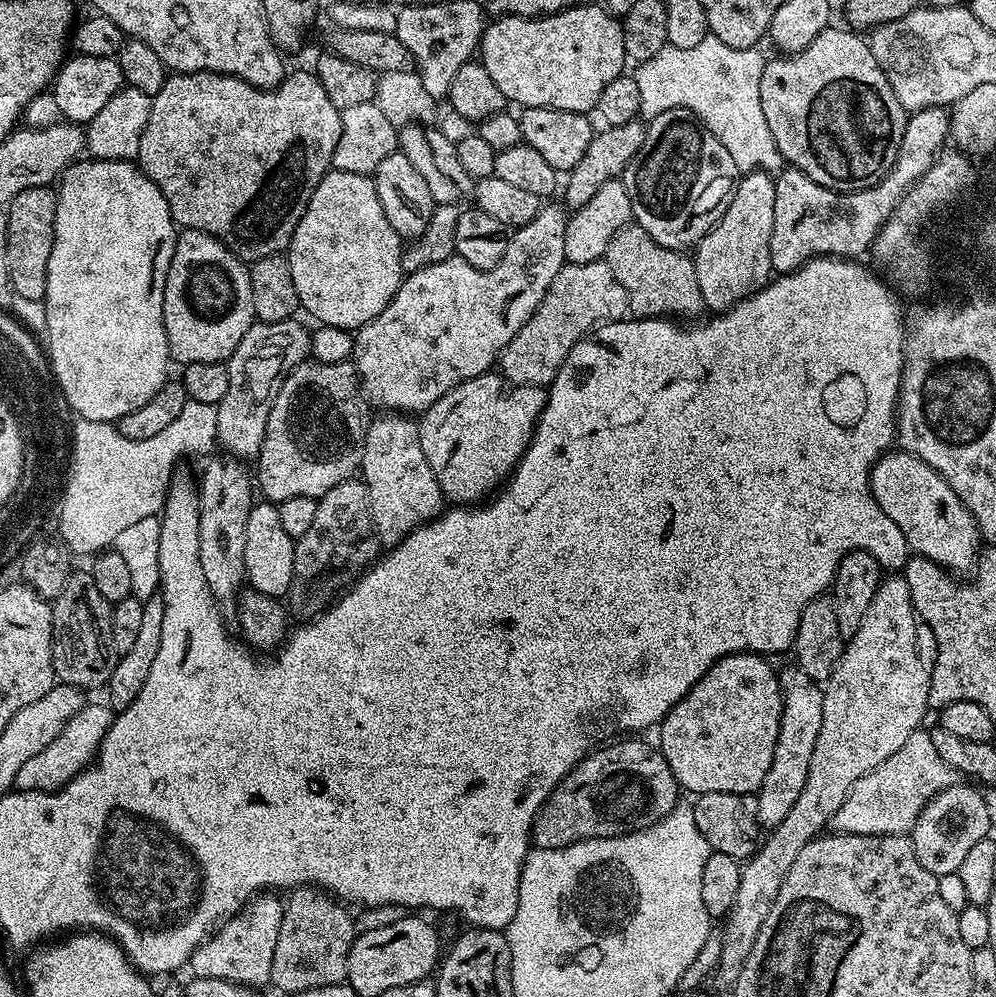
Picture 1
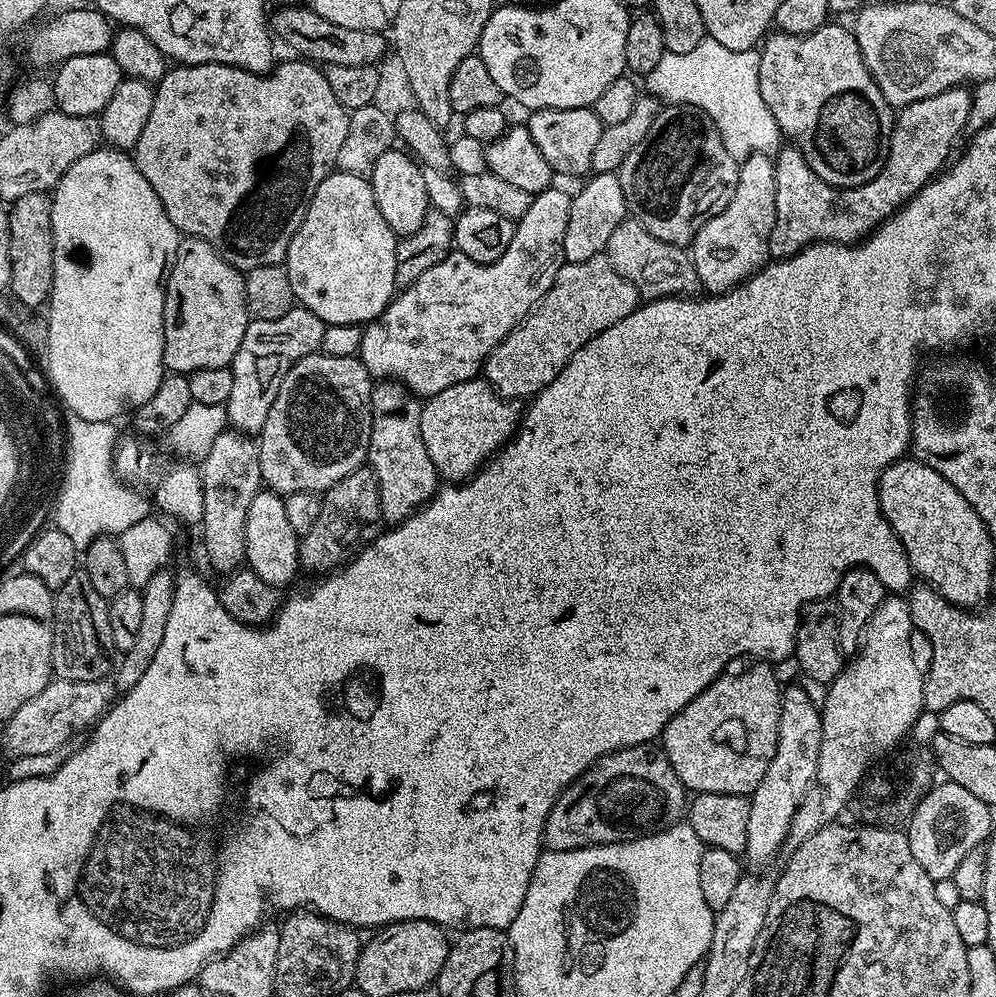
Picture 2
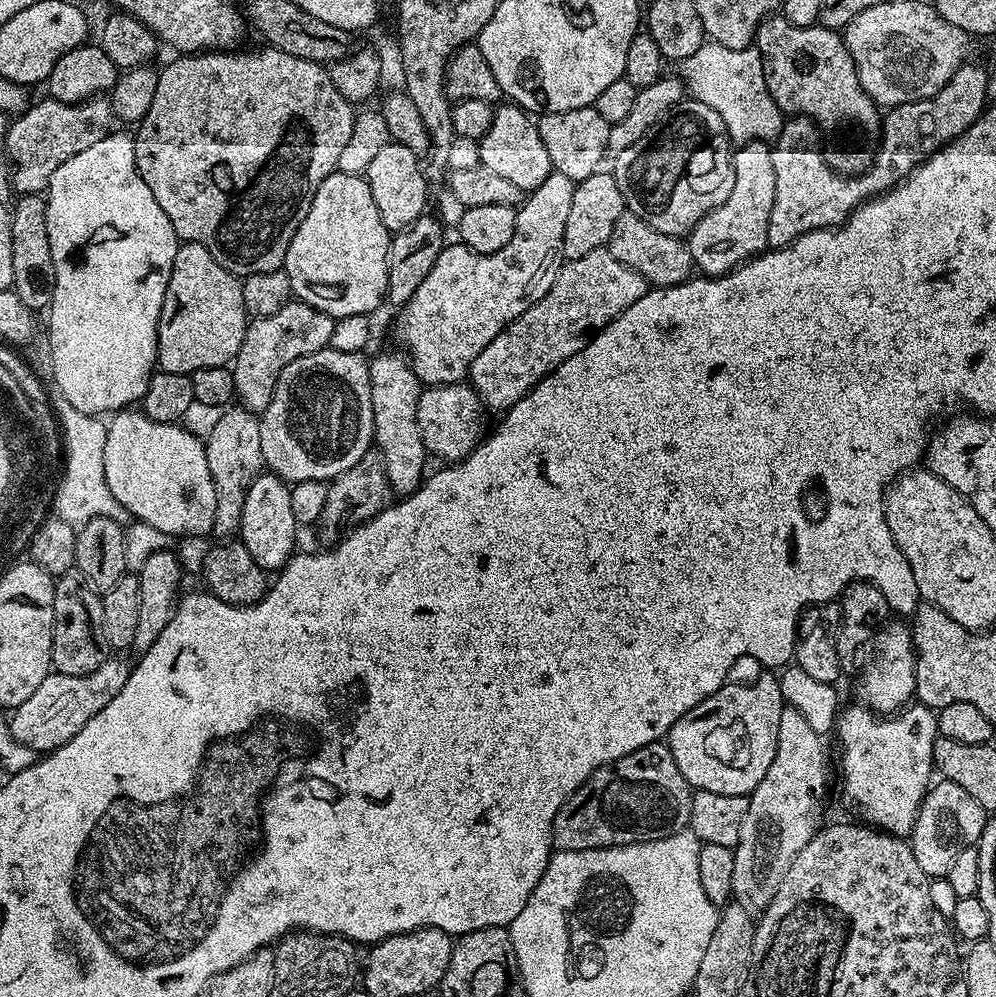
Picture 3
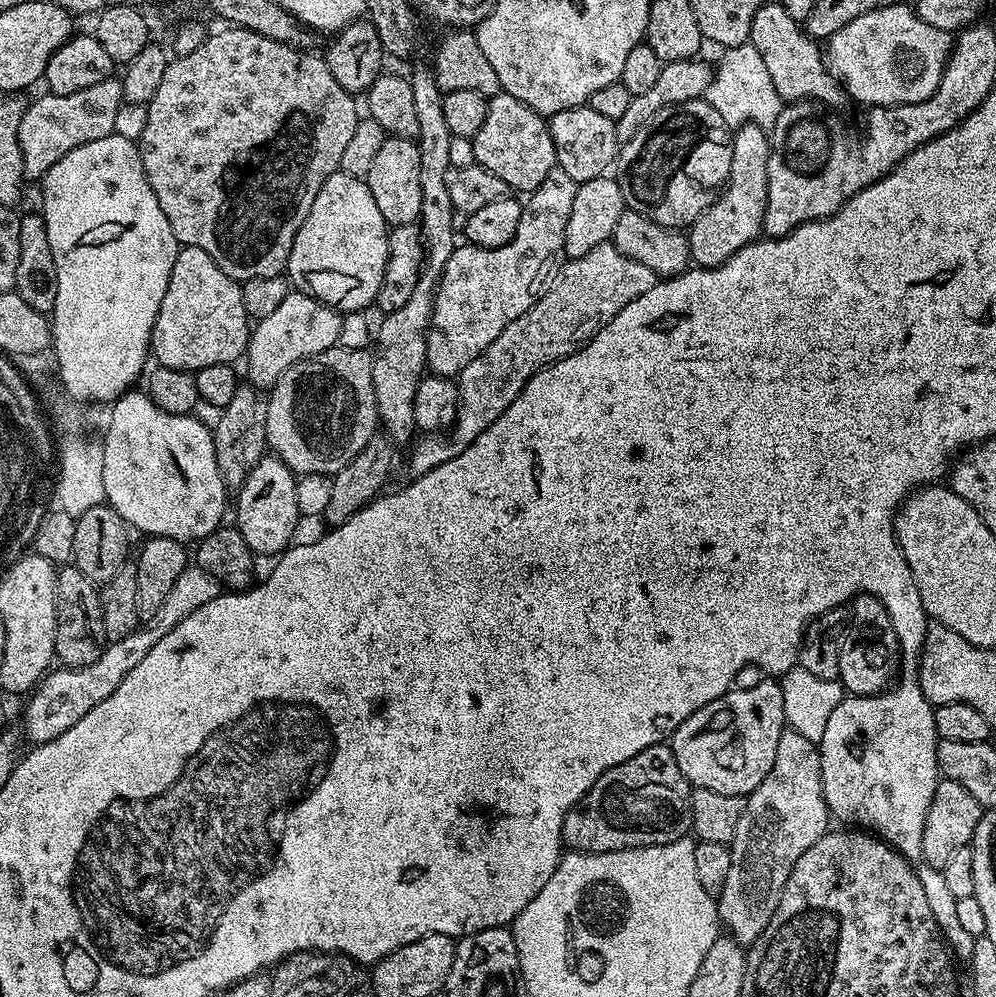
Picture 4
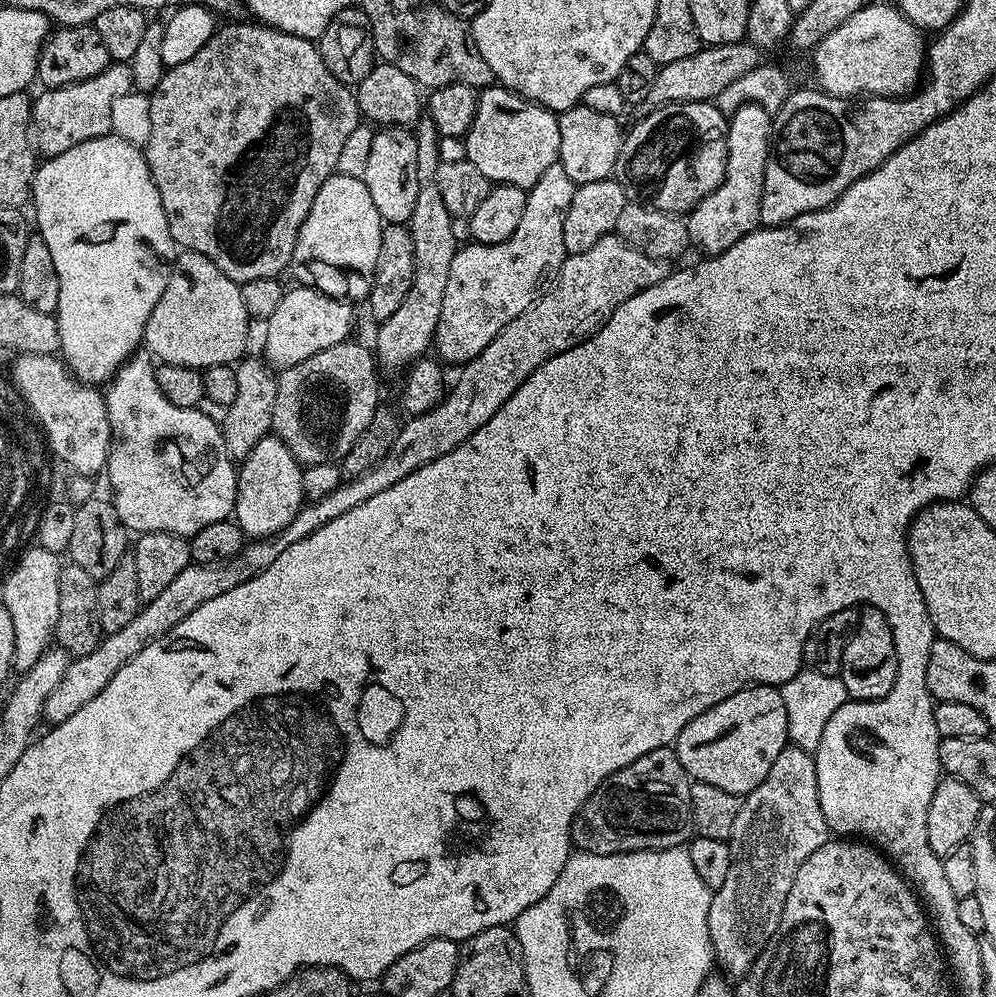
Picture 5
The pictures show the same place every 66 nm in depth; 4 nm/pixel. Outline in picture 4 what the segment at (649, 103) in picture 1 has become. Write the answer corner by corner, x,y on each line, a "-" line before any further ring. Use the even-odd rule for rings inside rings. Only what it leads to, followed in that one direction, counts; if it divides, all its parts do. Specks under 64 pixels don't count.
749,42
740,44
737,48
723,49
722,55
724,57
721,58
720,65
718,63
715,65
712,81
706,93
708,104
714,106
714,110
718,110
718,114
722,114
722,118
727,122
729,129
735,130
744,124
757,124
758,127
765,130
771,129
780,117
782,101
778,90
774,88
773,79
766,71
766,62
762,62
762,54
758,54
756,47

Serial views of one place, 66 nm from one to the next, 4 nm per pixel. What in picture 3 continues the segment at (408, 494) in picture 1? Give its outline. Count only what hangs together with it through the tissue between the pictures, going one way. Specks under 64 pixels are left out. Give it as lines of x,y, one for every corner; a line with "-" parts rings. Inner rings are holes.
403,351
384,352
368,361
370,370
370,406
374,410
372,434
375,447
386,466
389,489
396,494
415,492
425,479
426,453
418,430
418,398
422,391
420,379
414,374
412,361

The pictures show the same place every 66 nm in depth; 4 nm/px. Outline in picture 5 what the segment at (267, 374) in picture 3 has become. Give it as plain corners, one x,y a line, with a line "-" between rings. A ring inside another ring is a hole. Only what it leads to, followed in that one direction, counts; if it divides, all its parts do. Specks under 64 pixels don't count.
289,287
282,302
278,302
278,307
274,309
274,314
270,314
270,318
263,325
263,359
267,360
273,369
283,370
298,366
298,362
306,362
310,354
330,350
330,346
338,346
353,335
352,308
349,301
335,300
332,296
322,294
317,288

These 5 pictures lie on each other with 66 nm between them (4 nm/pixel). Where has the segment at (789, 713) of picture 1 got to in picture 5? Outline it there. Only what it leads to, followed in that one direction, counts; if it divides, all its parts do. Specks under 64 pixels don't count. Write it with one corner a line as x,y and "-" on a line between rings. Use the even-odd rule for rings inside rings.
795,746
786,747
782,754
778,754
774,766
770,766
770,774
766,774
759,786
743,797
738,818
734,818
730,870
726,874
726,882
722,882
722,886
712,893
708,915
710,942
715,963
719,967
721,964
729,977
743,978
748,975
753,962
760,957
761,950
778,930
782,906
786,902
786,894
790,894
798,866
802,866
802,862
806,862
806,858
810,858
810,854
814,854
814,850
818,850
818,846
825,844
829,838
830,829
818,802
814,755

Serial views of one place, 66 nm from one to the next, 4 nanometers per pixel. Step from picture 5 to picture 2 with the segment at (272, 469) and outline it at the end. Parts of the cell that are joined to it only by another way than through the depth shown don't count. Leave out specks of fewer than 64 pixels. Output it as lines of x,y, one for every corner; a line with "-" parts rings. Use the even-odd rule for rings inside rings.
261,490
254,498
254,502
250,502
250,510
246,514
244,558
247,567
251,568
254,574
258,574
262,582
277,590
283,589
283,584
290,583
295,578
296,572
301,571
300,541
286,518
284,497
280,493

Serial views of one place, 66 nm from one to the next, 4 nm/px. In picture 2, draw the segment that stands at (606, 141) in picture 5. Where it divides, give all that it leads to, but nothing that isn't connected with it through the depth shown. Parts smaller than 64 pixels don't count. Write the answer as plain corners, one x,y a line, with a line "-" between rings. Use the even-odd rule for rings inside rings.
538,108
527,113
526,126
530,130
530,138
538,150
542,150
542,158
552,167
553,173
564,176
580,176
584,178
592,172
594,149
598,146
598,138
602,138
605,126
592,108

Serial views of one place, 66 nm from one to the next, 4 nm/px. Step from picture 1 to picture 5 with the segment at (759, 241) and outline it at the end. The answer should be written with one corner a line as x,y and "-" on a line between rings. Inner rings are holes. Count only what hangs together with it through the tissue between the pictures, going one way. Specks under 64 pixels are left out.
744,104
735,108
727,117
728,137
726,138
726,174
724,180
710,195
702,198
691,212
687,213
688,238
693,245
701,248
701,253
716,256
719,252
730,250
738,238
750,234
754,229
761,227
760,211
762,210
762,182
766,174
766,162
774,139
774,116
757,104

